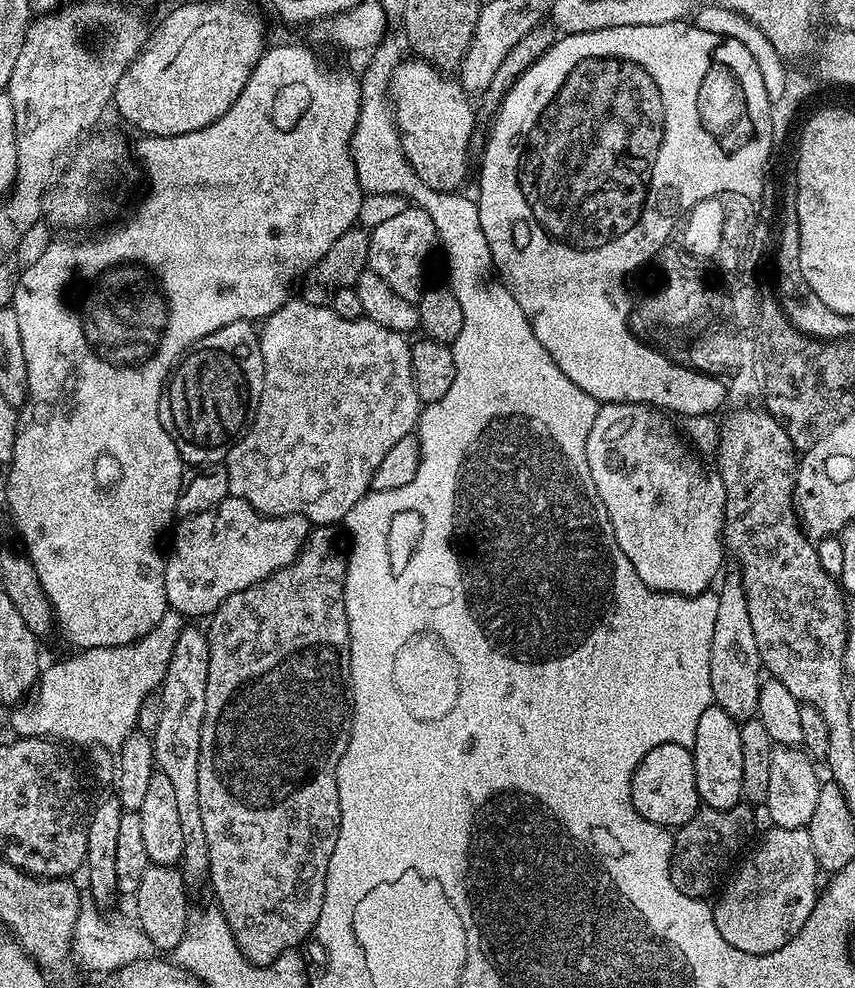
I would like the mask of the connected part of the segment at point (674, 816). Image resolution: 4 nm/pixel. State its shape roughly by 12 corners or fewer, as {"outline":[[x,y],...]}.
{"outline":[[659,744],[632,774],[632,805],[675,830],[701,804],[691,748]]}

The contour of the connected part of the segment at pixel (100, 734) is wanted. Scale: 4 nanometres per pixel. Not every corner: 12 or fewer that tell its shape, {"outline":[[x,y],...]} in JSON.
{"outline":[[186,626],[45,665],[17,737],[117,751]]}

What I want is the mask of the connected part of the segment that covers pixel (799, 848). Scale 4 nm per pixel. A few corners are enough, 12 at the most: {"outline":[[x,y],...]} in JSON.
{"outline":[[773,826],[712,908],[755,956],[810,918],[818,865],[807,828]]}

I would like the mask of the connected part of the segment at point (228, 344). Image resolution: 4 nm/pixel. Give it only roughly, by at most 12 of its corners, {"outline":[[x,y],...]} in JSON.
{"outline":[[247,320],[214,330],[166,384],[185,465],[218,464],[263,381]]}

